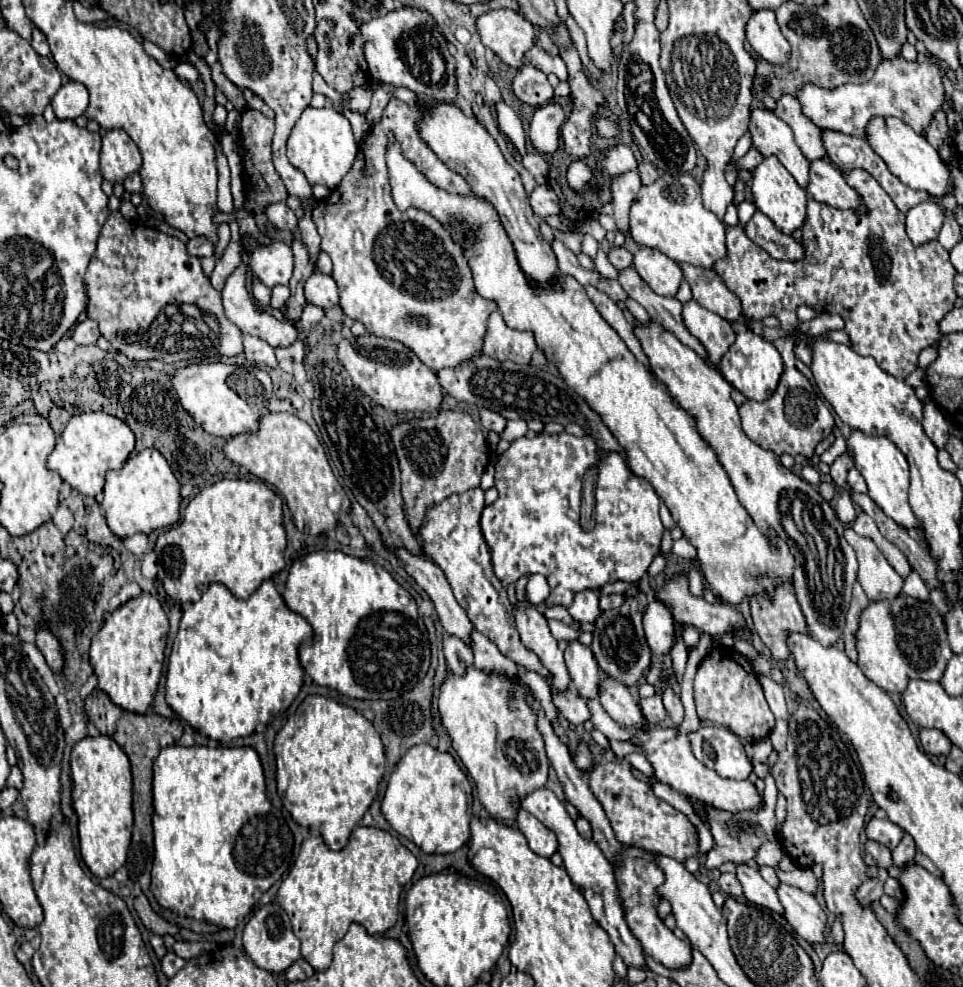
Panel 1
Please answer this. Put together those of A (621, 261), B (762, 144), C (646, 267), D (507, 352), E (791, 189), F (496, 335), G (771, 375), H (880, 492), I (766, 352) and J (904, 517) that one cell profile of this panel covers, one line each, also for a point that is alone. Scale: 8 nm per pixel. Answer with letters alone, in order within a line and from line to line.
A
B
C
D F
E
G I
H J

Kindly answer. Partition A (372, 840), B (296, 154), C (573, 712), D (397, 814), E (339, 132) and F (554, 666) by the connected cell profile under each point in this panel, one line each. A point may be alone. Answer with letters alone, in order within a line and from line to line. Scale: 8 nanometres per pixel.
A
B E
C
D
F

